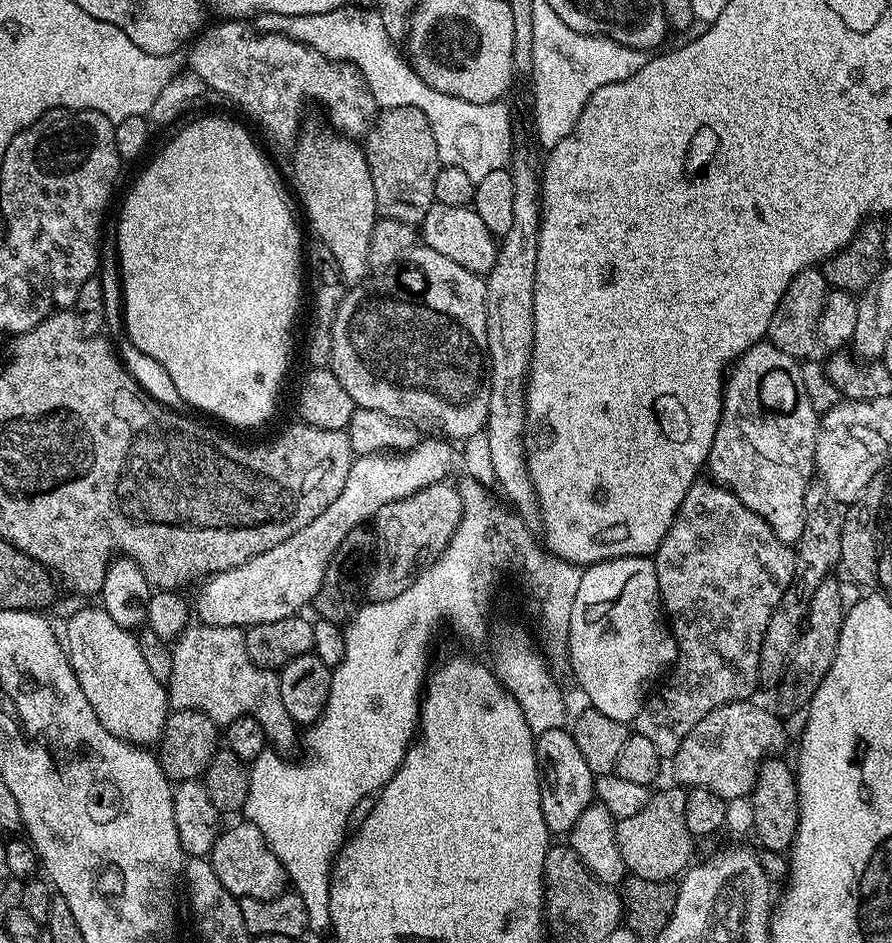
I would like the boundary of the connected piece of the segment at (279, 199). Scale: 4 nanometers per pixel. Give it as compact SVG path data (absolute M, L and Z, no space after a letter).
M204 116L186 125L133 182L120 208L120 221L116 224L116 252L120 255L120 280L124 283L124 332L129 342L168 375L173 390L190 407L201 408L236 428L256 428L266 423L276 408L276 395L288 372L288 339L292 336L292 323L300 308L302 244L300 248L300 228L288 205L288 196L275 170L252 141L251 134L224 116Z

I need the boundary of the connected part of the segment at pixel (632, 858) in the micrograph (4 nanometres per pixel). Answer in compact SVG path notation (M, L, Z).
M680 786L671 787L665 792L653 791L648 797L648 805L638 810L638 814L616 821L616 841L622 862L625 869L638 878L672 882L693 863L694 837L686 826L688 792Z

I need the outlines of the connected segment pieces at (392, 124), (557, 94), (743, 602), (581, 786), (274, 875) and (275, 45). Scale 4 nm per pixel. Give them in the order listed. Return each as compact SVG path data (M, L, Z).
M410 106L385 108L375 117L367 140L366 155L374 182L377 213L383 218L419 225L435 201L434 182L442 166L438 142L434 142L434 130L426 114Z
M537 14L534 18L534 46L532 47L532 120L536 123L536 140L550 150L566 138L574 130L586 102L594 94L594 90L602 90L602 86L610 86L610 82L622 82L630 78L630 74L638 74L642 66L650 59L649 53L642 48L627 48L614 42L609 36L591 36L578 30L570 30L562 18L551 14Z
M700 478L686 490L686 498L682 498L682 506L670 530L666 530L666 538L662 538L654 559L660 602L676 640L676 662L667 673L668 681L661 683L638 710L634 732L648 739L661 758L671 758L678 746L682 746L682 738L710 710L732 700L755 697L760 684L762 638L766 626L770 626L770 614L774 614L782 594L786 594L786 586L790 586L796 553L793 545L782 542L766 521L747 508L729 488Z
M563 728L549 730L537 735L536 769L540 771L540 797L544 821L549 833L571 833L578 818L587 810L594 800L594 777L590 766L586 766L586 758L578 750L578 742L574 742L571 731Z
M239 822L233 828L225 827L220 837L214 842L210 859L218 882L230 890L237 898L245 896L255 900L273 900L278 898L288 887L288 875L270 846L262 838L258 826Z
M225 19L216 23L220 24L205 27L195 37L192 53L186 56L187 67L211 91L233 100L266 135L282 135L288 123L299 118L304 100L317 100L328 111L337 133L360 138L369 131L378 105L354 65L328 60L318 50L276 32L261 34L248 22Z

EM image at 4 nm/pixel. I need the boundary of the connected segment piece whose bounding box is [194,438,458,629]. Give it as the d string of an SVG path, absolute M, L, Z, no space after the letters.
M435 439L417 443L415 448L407 450L356 456L350 475L346 477L346 486L342 486L342 494L338 494L310 526L302 526L298 534L290 534L286 542L278 542L278 546L250 558L250 562L242 562L242 566L207 577L197 587L201 588L196 592L194 612L200 615L199 623L247 629L253 624L278 622L278 618L303 613L304 607L315 601L328 563L350 530L367 525L382 506L451 477L448 475L452 472L452 463L457 463L457 453L452 453L453 445L447 439Z

